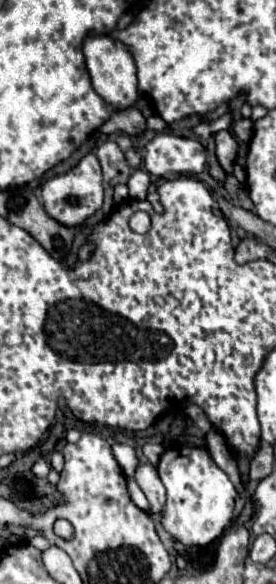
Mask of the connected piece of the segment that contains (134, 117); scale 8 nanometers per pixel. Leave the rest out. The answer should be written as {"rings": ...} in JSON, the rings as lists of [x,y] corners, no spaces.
{"rings":[[[136,107],[128,109],[116,109],[112,111],[112,117],[102,125],[102,133],[126,133],[126,135],[140,135],[146,131],[146,119]]]}

